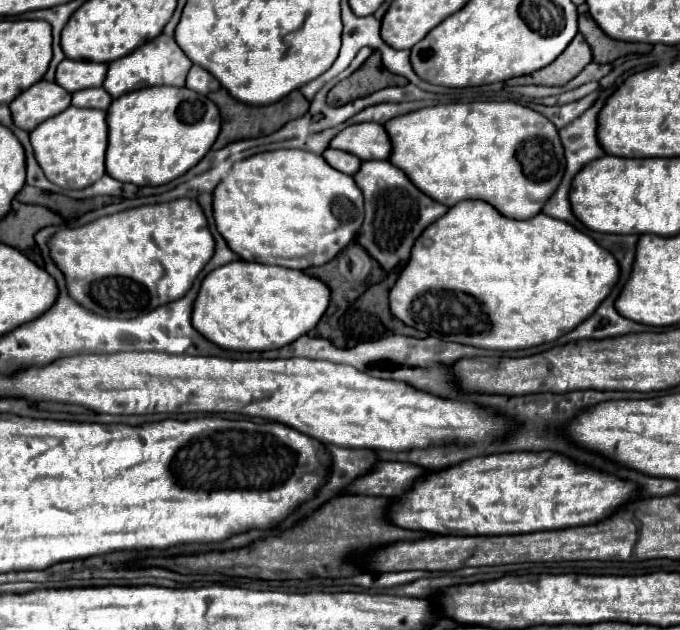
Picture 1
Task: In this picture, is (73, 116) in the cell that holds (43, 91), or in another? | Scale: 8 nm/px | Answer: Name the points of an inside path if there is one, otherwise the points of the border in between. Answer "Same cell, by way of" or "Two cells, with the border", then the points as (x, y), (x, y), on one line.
Two cells, with the border (30, 132), (37, 125), (43, 123), (43, 121), (55, 117), (55, 115), (65, 111), (72, 104)

